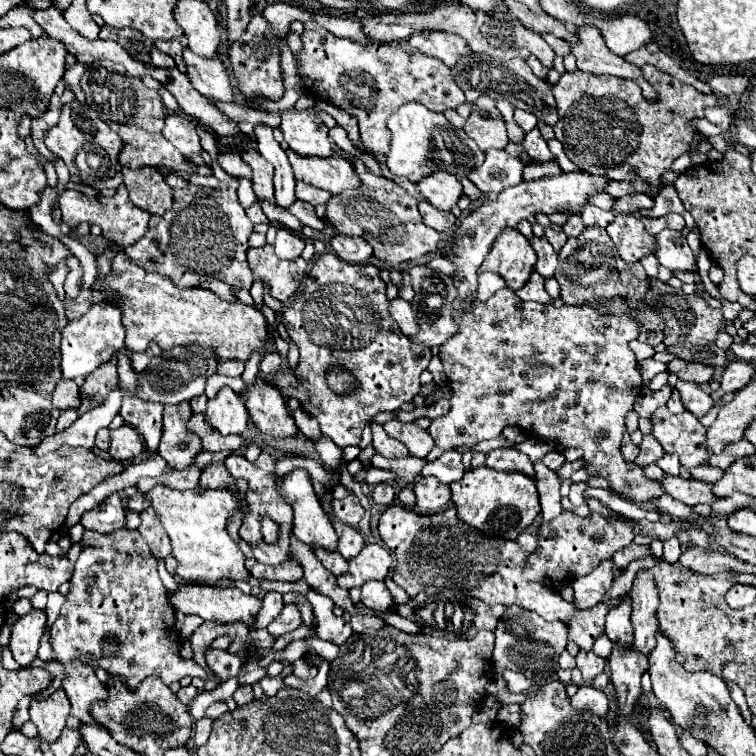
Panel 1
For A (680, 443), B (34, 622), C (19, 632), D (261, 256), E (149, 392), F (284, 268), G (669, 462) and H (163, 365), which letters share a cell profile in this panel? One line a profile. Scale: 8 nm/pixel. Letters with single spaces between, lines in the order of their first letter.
A
B C
D F
E H
G

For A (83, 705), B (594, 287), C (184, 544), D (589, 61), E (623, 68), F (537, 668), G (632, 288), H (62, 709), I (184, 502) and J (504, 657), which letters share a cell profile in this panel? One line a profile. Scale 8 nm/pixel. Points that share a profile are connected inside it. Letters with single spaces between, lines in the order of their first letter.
A
B G
C I
D E
F J
H

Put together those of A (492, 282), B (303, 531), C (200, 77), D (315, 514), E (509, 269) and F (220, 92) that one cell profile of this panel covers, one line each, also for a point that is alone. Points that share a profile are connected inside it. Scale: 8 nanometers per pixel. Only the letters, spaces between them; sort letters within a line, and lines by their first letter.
A
B D
C F
E

